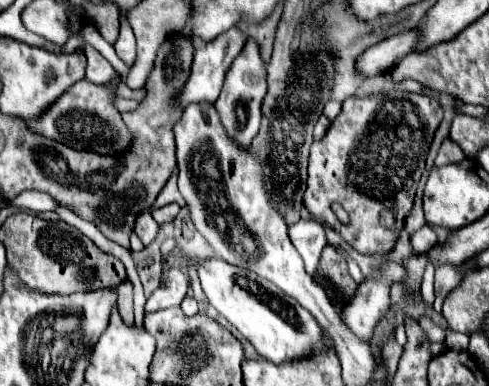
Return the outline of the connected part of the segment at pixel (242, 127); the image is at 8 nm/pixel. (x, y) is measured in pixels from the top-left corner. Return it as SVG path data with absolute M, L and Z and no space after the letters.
M250 39L246 43L246 47L242 49L242 53L234 59L230 71L226 71L226 79L220 91L218 101L214 103L220 119L226 127L226 131L242 145L250 145L250 141L254 139L254 135L258 133L260 127L260 119L262 119L262 99L266 97L268 85L266 85L266 67L264 61L260 57L260 49L258 49L258 41Z

